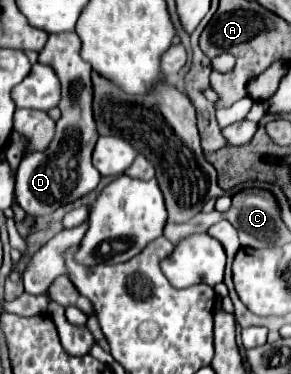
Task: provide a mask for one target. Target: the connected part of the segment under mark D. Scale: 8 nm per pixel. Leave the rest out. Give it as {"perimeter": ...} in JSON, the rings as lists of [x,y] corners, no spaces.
{"perimeter":[[[52,33],[46,47],[40,51],[40,63],[52,65],[62,83],[60,111],[62,117],[56,123],[56,137],[42,153],[32,153],[22,159],[16,175],[16,199],[20,207],[32,215],[42,217],[54,213],[58,207],[74,203],[86,193],[94,191],[100,173],[94,169],[90,157],[98,139],[94,115],[92,115],[92,67],[80,57],[80,39],[76,33]]]}

